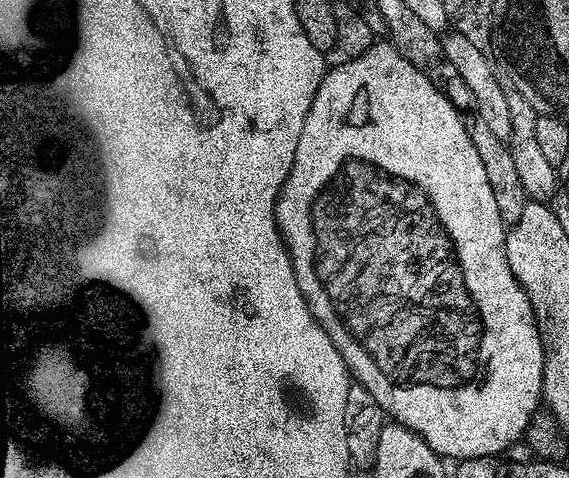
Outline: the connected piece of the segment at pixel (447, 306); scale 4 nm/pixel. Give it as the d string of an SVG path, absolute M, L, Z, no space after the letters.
M374 43L363 55L342 60L340 62L342 65L337 65L334 69L332 66L319 83L319 91L315 91L315 99L311 103L311 111L307 111L307 123L303 123L303 135L299 139L299 147L295 147L295 163L283 183L281 193L277 196L277 226L285 239L285 245L289 248L289 257L293 260L295 275L305 296L305 302L311 307L317 322L323 326L327 335L335 343L339 355L343 355L352 380L358 385L367 387L367 391L371 391L371 395L375 395L375 403L379 403L379 407L383 407L386 415L394 422L405 425L419 434L442 459L457 457L456 460L462 462L476 457L496 457L512 450L513 446L524 438L525 428L531 423L533 416L539 412L539 406L543 401L541 388L545 371L545 344L541 341L541 331L537 326L537 316L531 305L531 299L527 299L523 287L517 282L507 263L507 251L505 250L507 226L499 215L499 206L495 203L495 191L491 191L487 171L483 168L483 159L479 159L479 151L475 151L475 143L469 134L466 118L461 118L460 111L437 90L438 82L434 78L419 67L415 67L415 63L407 60L392 43L384 44Z

